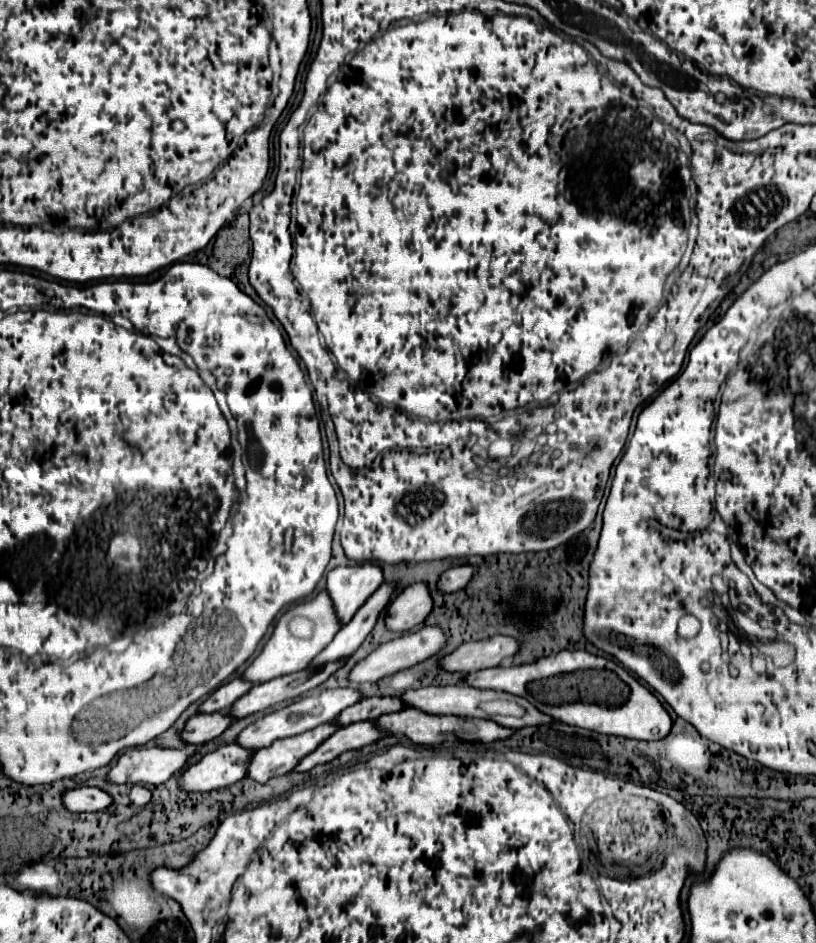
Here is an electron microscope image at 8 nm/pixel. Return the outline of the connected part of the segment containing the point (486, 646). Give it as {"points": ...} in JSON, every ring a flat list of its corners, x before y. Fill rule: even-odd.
{"points":[[494,635,484,641,464,643,452,655,442,659,442,667,448,671,472,673,488,667,498,667,502,659,514,657,520,651,520,641,508,635]]}

